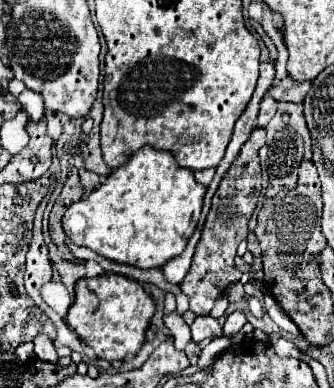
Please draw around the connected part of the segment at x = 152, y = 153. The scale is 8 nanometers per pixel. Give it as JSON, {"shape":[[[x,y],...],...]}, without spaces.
{"shape":[[[144,146],[132,160],[106,178],[88,198],[74,202],[64,218],[64,234],[76,244],[136,268],[162,268],[172,258],[180,256],[196,230],[206,188],[194,180],[192,170],[176,166],[176,160],[166,150]]]}

